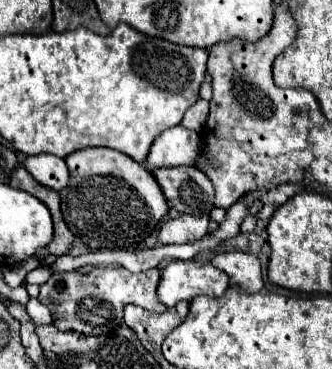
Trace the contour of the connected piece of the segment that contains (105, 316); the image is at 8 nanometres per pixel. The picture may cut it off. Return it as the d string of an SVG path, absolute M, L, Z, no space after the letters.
M121 265L93 267L89 273L71 271L57 273L45 285L41 285L39 301L49 307L53 325L59 331L77 331L81 335L109 335L123 325L125 305L141 305L143 309L163 313L167 307L157 299L157 285L161 281L159 269L143 273L131 273Z

